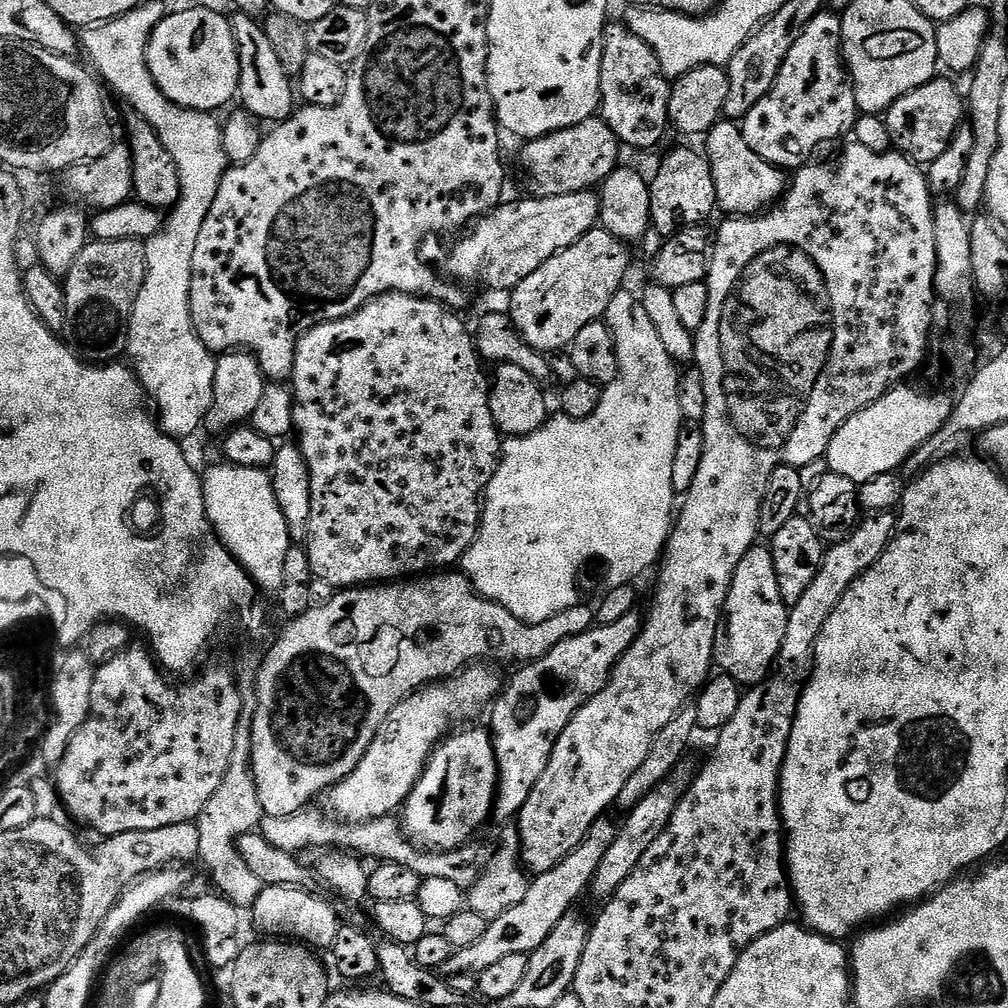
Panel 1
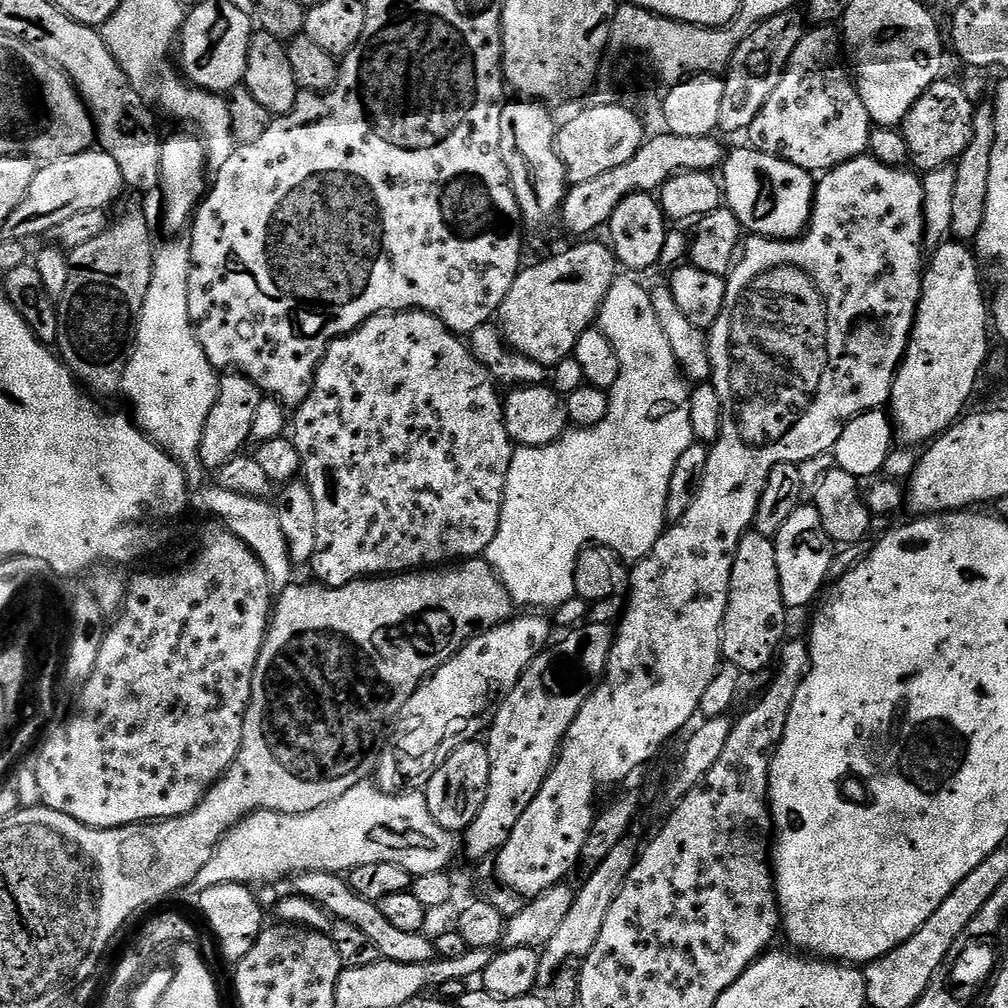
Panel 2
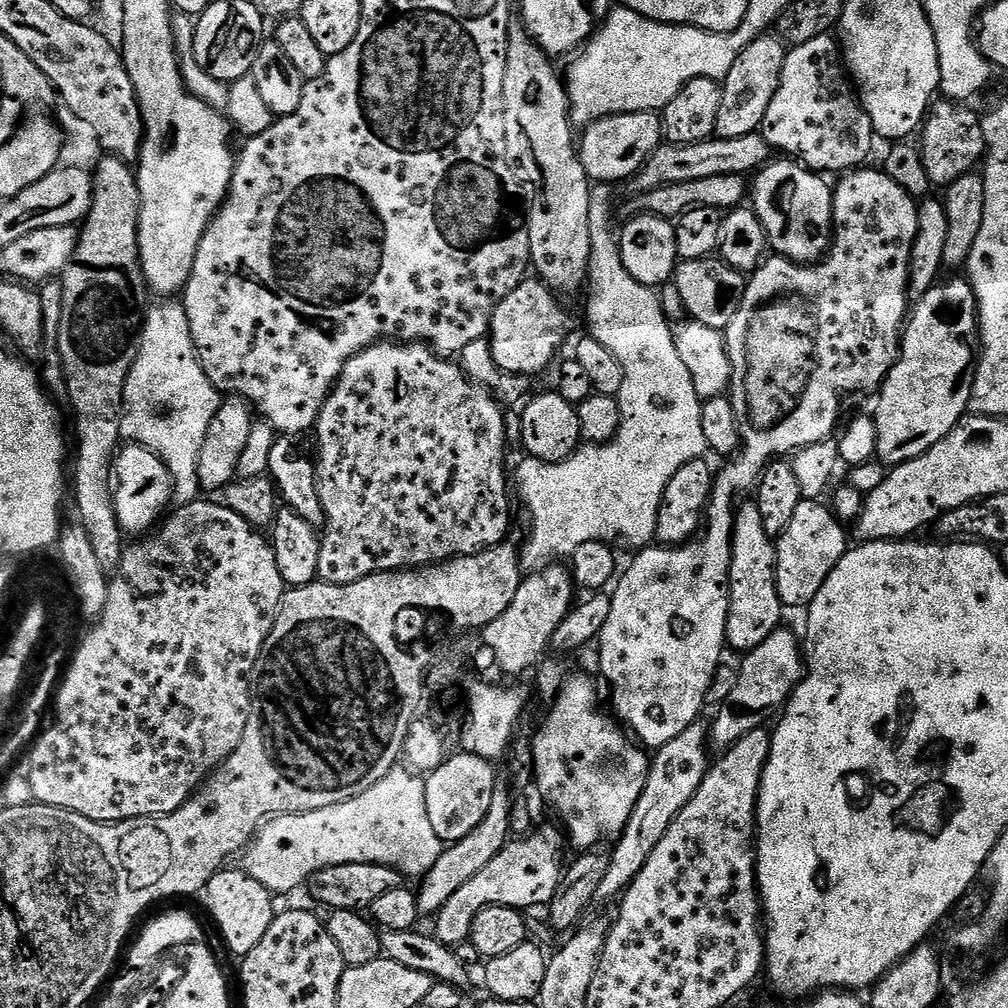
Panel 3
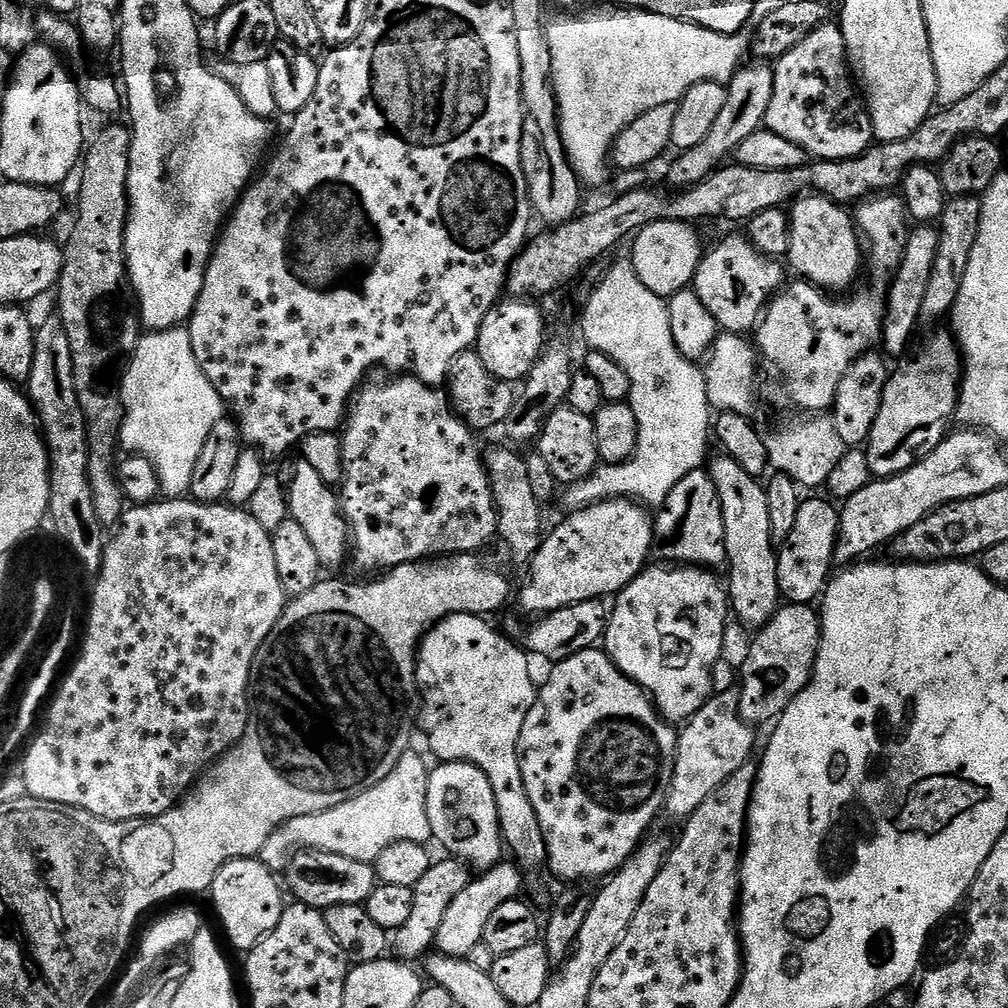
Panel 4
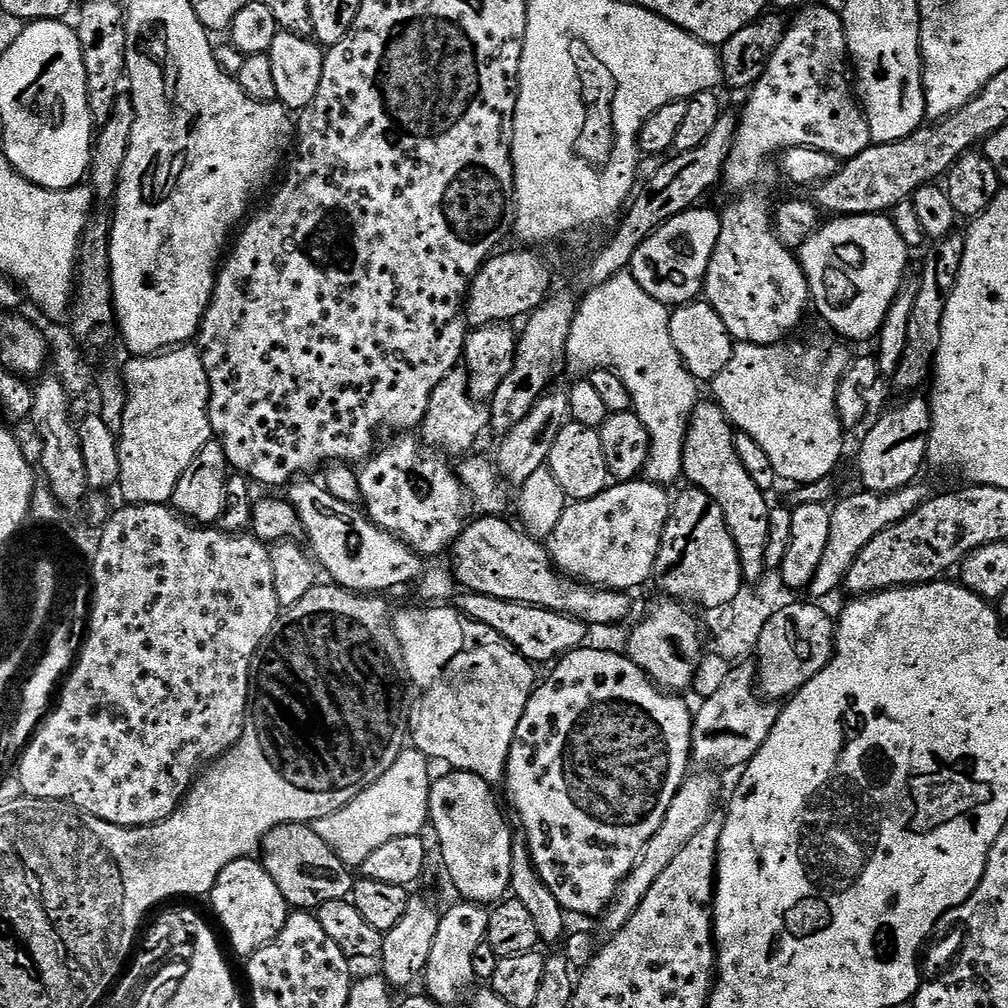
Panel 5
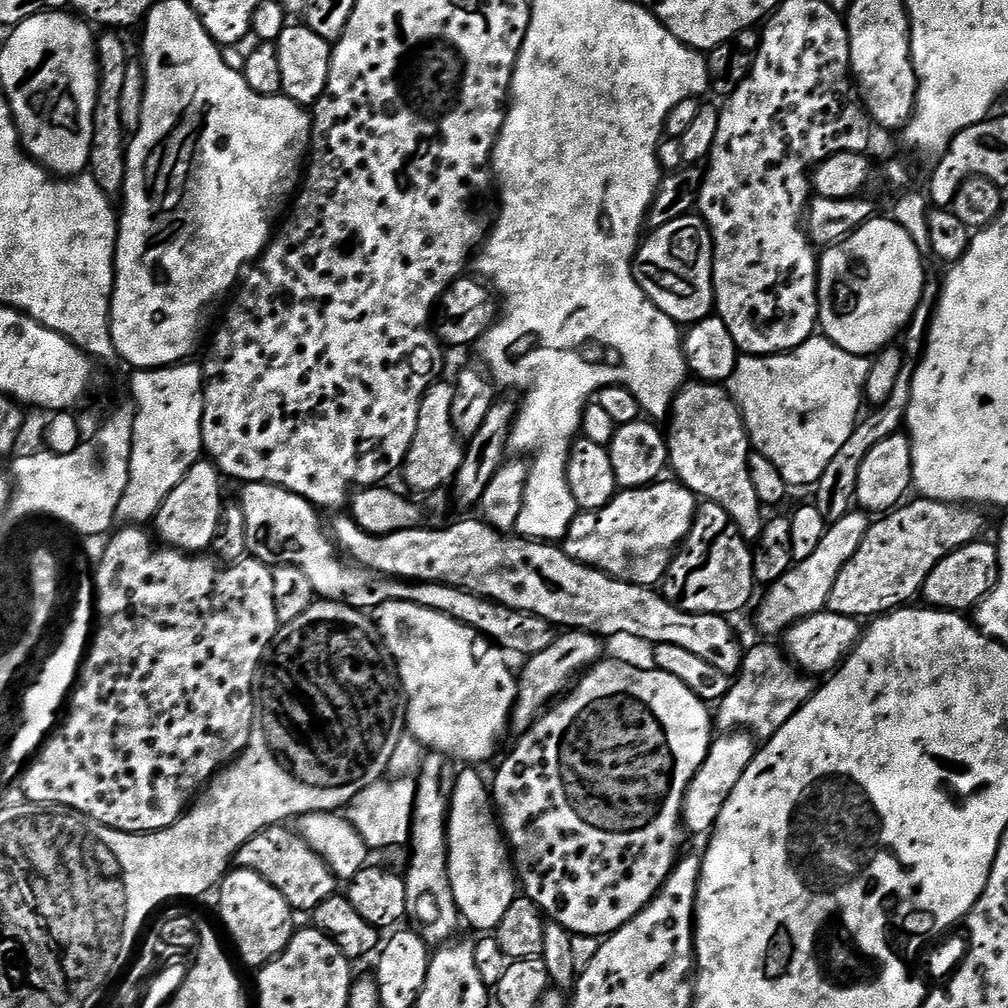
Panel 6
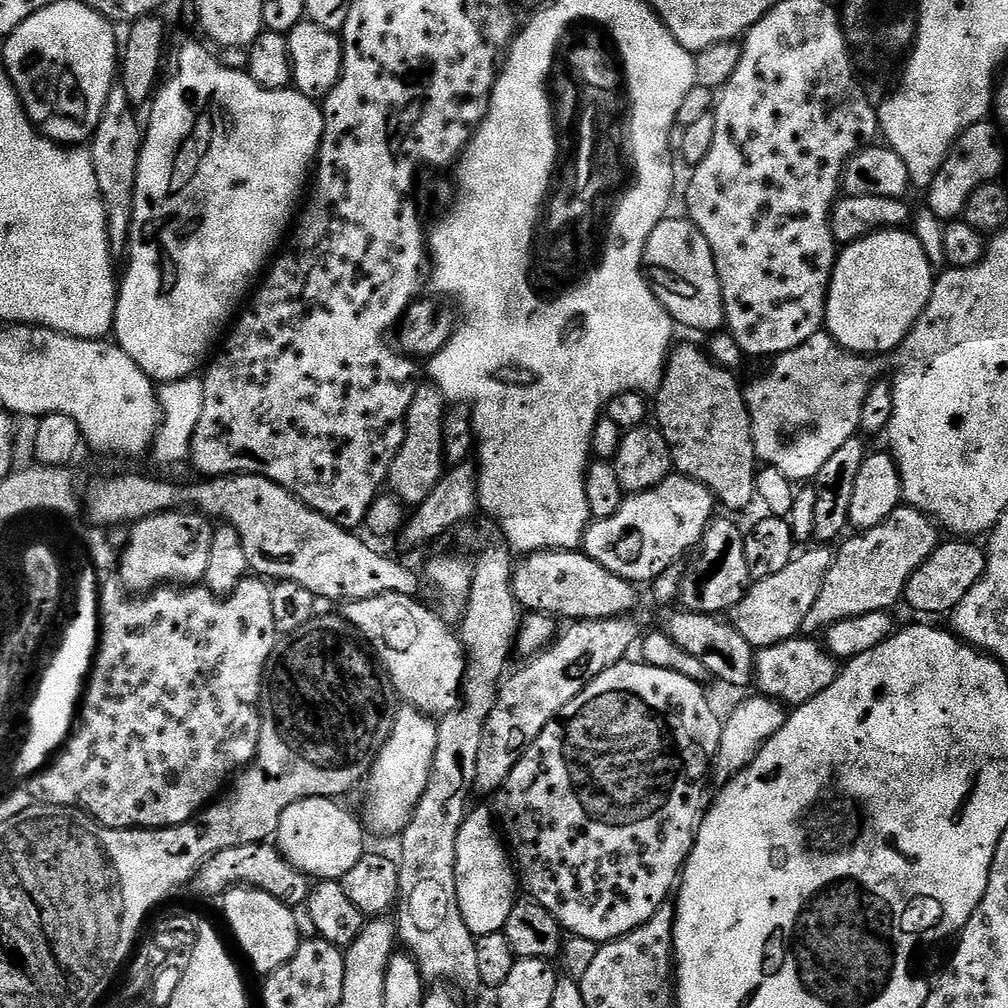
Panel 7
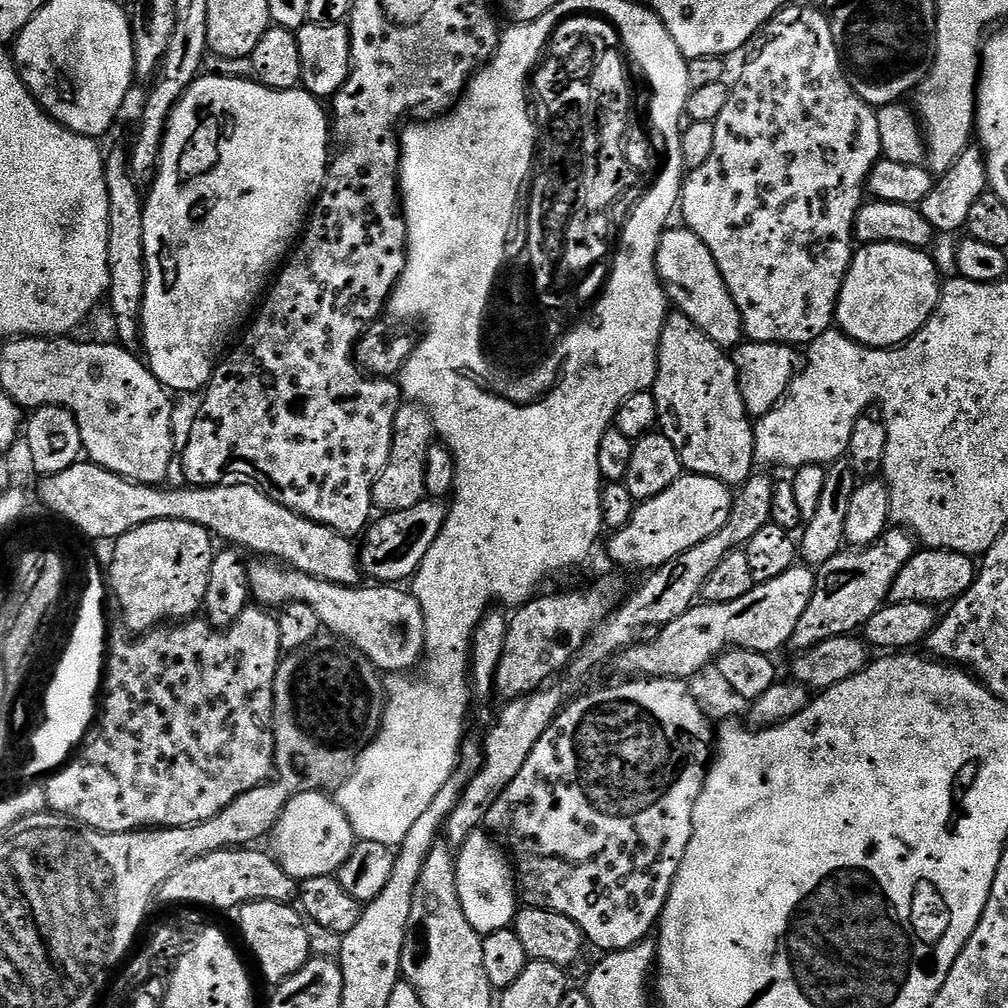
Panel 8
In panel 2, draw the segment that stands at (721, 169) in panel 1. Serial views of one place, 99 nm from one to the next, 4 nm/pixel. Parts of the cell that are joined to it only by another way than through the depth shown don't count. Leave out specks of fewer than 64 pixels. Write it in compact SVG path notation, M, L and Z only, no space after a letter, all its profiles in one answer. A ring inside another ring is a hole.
M743 146L727 153L722 173L732 180L732 193L727 193L726 204L738 218L741 229L752 236L766 236L769 240L794 240L804 235L812 218L812 199L816 197L817 181L813 173L798 164L787 164L782 158L759 152L754 147Z

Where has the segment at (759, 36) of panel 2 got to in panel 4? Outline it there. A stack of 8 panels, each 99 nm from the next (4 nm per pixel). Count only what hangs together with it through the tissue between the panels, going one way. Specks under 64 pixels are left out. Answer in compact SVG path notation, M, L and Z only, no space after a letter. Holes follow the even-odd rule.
M752 62L749 68L741 67L726 87L726 103L722 105L710 134L706 134L698 146L680 152L673 162L668 172L668 180L674 184L672 186L691 186L703 182L735 153L738 146L742 146L742 142L746 142L746 138L750 138L750 134L761 131L774 92L773 69L767 63Z

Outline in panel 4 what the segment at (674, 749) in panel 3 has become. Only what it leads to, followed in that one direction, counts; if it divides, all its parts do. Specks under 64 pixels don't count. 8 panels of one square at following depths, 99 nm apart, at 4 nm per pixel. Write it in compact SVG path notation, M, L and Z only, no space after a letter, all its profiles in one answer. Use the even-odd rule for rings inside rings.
M735 691L721 692L709 698L679 729L676 737L676 760L672 763L672 779L668 781L668 795L664 797L663 811L672 816L680 816L679 818L694 814L694 810L698 810L698 806L702 806L702 802L706 802L706 798L710 798L710 794L714 794L714 790L718 790L718 786L722 786L722 782L730 778L730 774L753 759L752 747L756 744L756 736L752 732L755 732L753 725L740 717Z

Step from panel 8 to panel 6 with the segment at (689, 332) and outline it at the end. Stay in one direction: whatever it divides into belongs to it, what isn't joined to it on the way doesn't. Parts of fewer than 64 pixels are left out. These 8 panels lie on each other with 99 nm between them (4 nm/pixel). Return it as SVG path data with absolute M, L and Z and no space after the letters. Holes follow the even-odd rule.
M685 383L673 397L672 409L666 421L668 462L671 471L676 471L674 473L675 479L686 485L701 501L722 506L722 510L726 510L726 514L730 514L734 526L738 526L744 539L754 542L762 534L765 517L760 516L762 505L757 492L754 490L754 482L750 482L748 428L745 426L742 414L729 396L726 387L719 383L693 383Z

